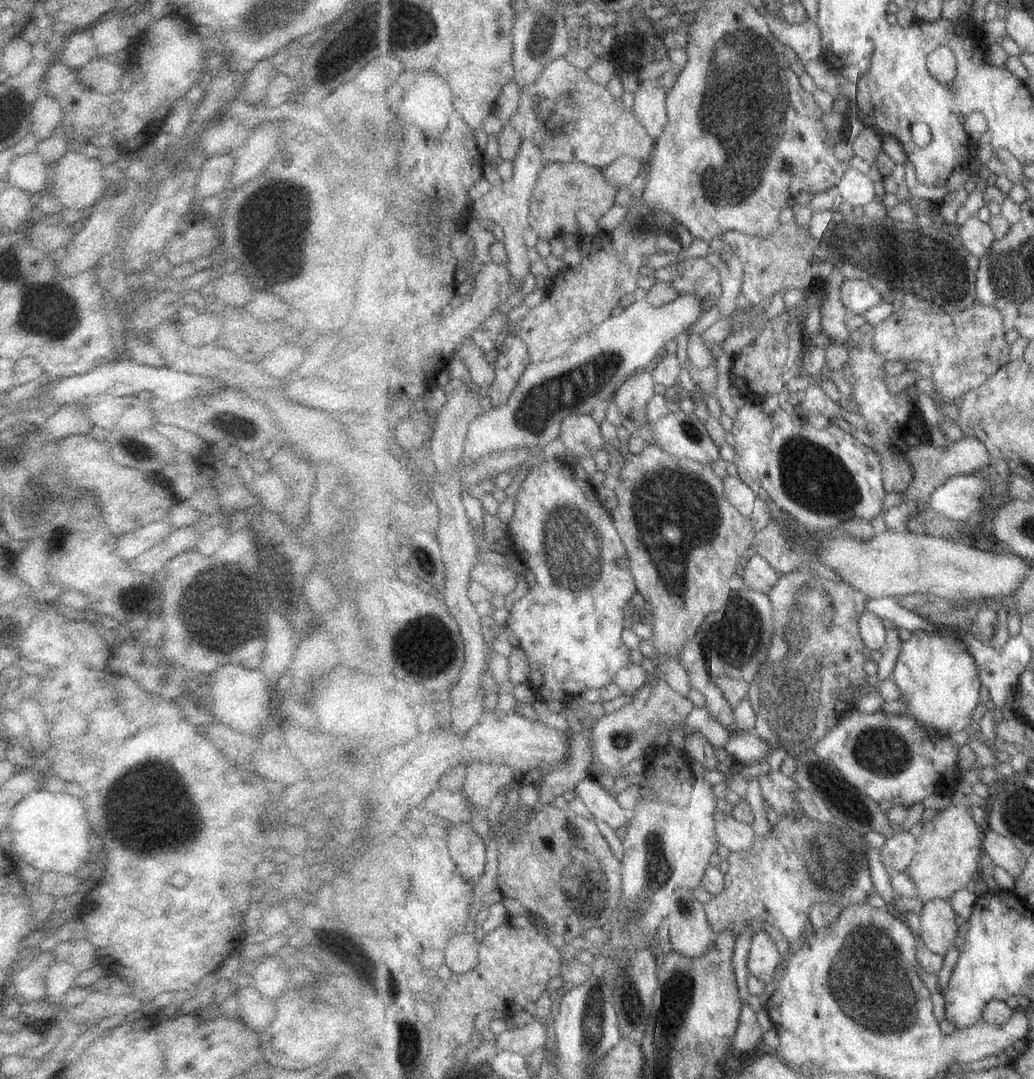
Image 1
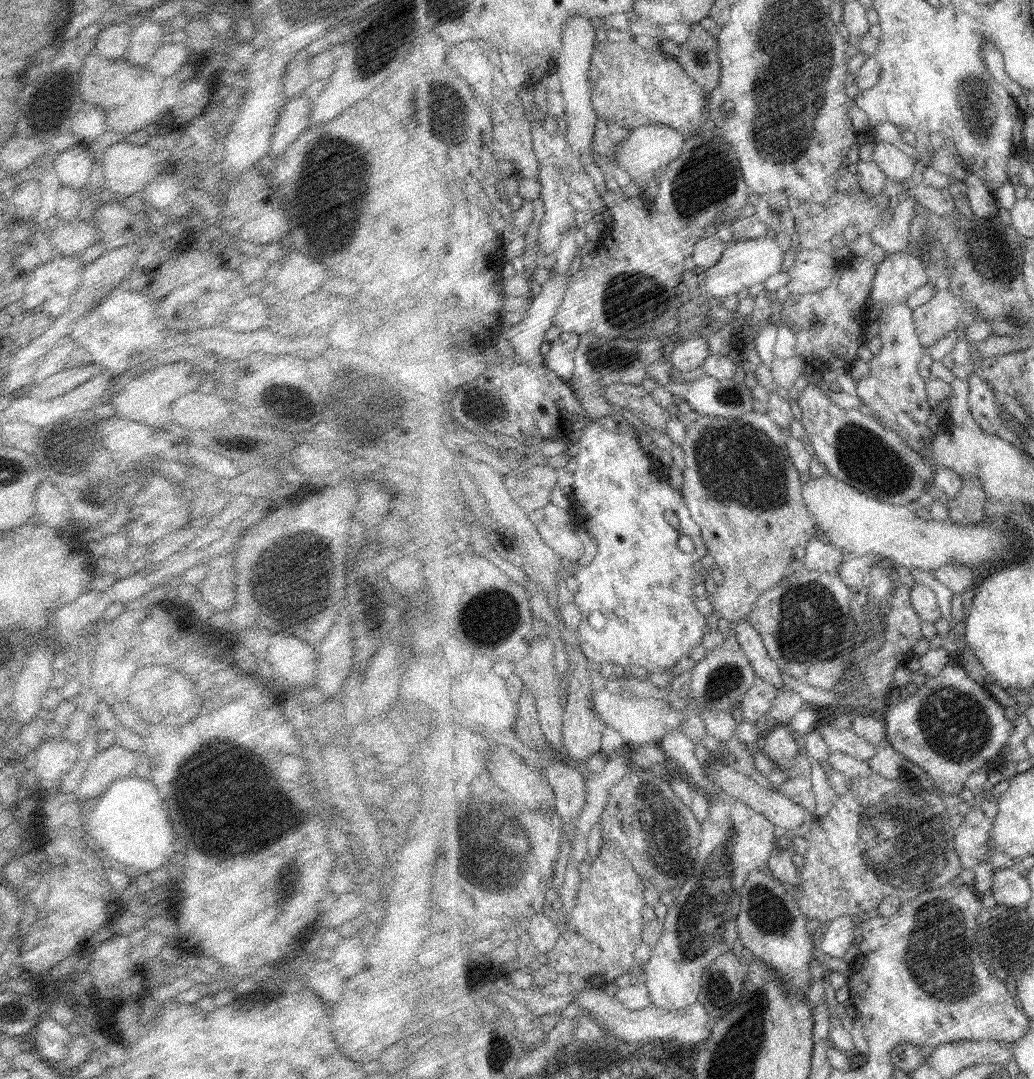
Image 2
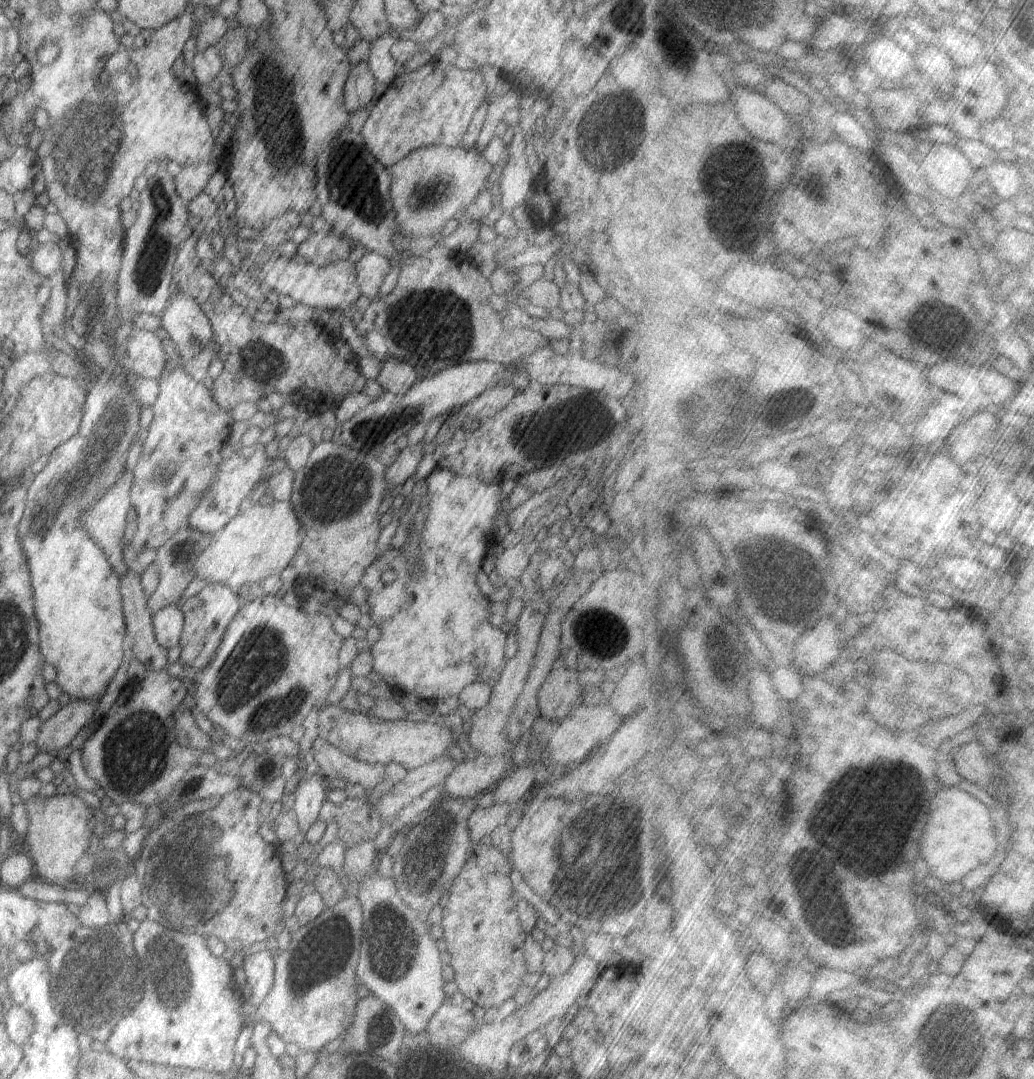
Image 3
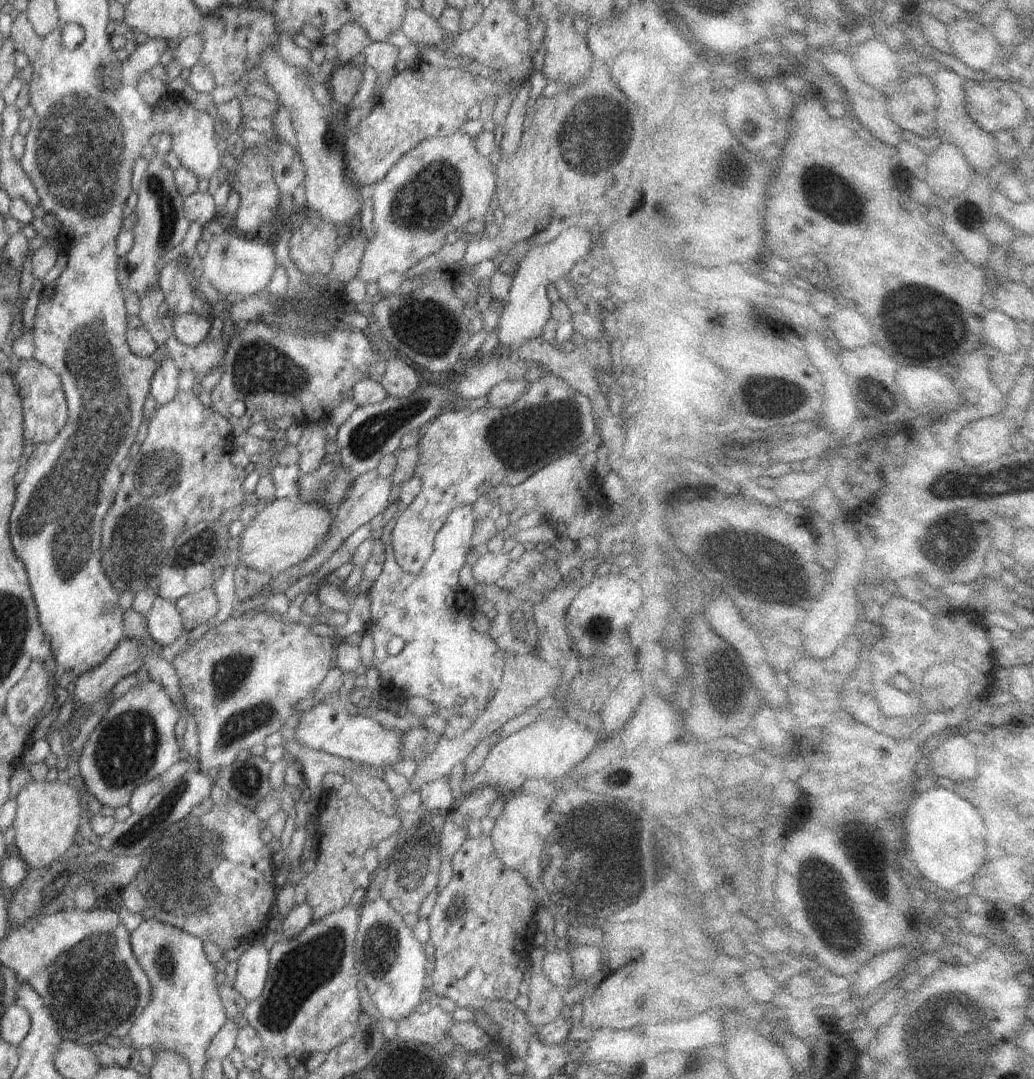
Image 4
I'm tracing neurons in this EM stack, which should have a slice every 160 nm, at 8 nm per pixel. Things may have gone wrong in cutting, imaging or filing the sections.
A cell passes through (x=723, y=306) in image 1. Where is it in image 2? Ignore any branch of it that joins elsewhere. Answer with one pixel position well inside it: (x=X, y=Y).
(x=774, y=209)

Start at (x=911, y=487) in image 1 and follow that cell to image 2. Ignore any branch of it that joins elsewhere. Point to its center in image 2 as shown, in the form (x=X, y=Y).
(x=969, y=508)

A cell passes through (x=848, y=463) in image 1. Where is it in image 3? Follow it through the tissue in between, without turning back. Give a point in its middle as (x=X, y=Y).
(x=235, y=478)

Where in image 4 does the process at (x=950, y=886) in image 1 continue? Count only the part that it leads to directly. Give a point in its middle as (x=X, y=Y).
(x=46, y=820)

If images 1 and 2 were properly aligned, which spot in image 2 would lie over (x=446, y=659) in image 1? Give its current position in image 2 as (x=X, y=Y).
(x=509, y=629)

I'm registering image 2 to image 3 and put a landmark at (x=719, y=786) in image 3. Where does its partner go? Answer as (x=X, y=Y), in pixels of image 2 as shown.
(x=380, y=774)

